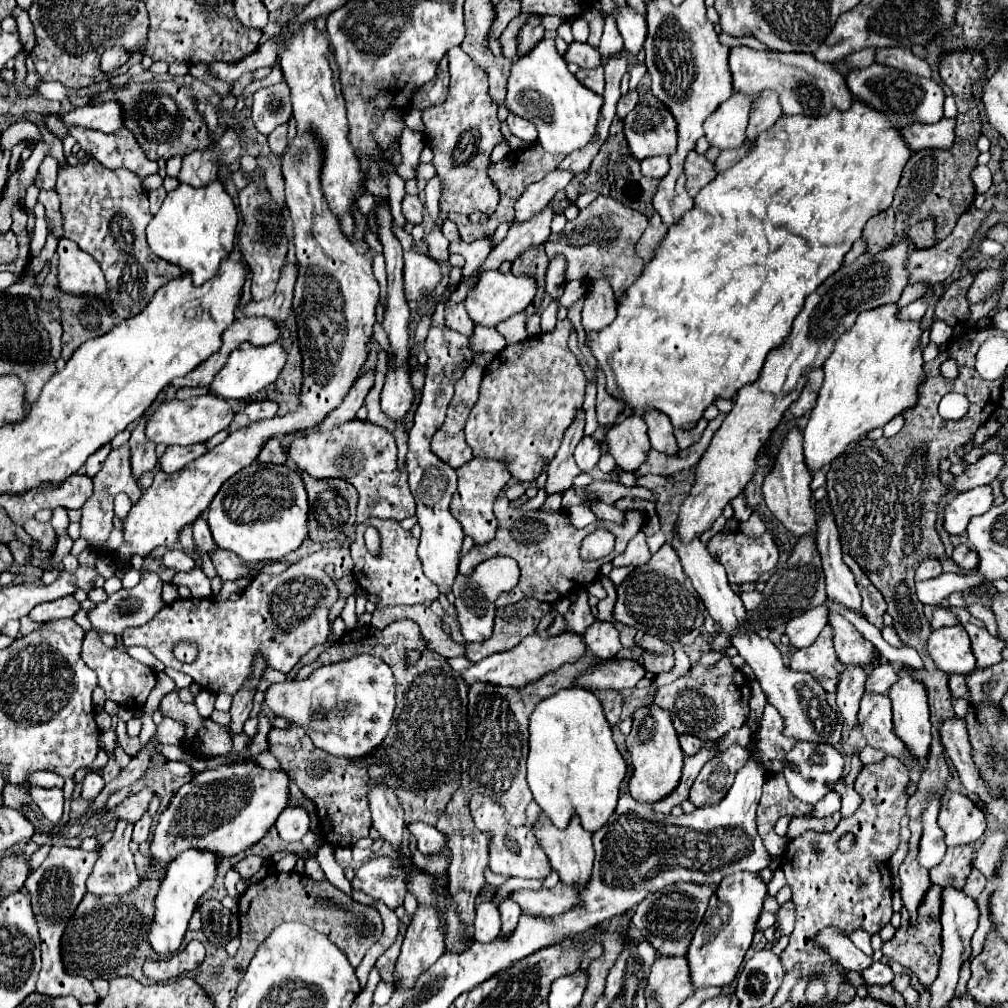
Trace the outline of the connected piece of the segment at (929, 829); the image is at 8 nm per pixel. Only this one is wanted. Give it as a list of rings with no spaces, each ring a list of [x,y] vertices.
[[[935,797],[931,801],[931,805],[925,809],[923,813],[923,837],[921,837],[921,845],[919,845],[919,855],[917,861],[921,863],[921,867],[931,869],[935,867],[943,855],[945,855],[945,833],[941,831],[941,827],[937,825],[937,813],[939,813],[939,799]]]

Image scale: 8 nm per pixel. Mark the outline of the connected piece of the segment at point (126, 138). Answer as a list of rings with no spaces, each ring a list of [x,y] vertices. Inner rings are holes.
[[[71,127],[69,135],[81,145],[81,149],[109,169],[129,169],[139,177],[157,173],[157,163],[149,161],[141,145],[129,129],[121,129],[113,135],[105,135],[95,129]]]

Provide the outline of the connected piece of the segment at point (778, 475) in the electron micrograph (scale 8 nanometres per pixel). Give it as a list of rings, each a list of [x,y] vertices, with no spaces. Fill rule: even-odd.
[[[795,427],[785,435],[783,445],[775,457],[773,469],[767,473],[763,481],[763,497],[767,509],[797,537],[813,531],[815,527],[815,509],[813,509],[811,489],[809,489],[811,479],[813,475],[805,467],[805,459],[803,459],[803,433]]]

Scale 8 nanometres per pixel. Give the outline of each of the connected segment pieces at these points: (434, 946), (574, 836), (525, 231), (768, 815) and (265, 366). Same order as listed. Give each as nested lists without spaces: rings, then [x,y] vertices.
[[[417,907],[417,913],[411,919],[411,923],[407,925],[407,933],[403,937],[401,955],[397,959],[395,973],[393,973],[393,977],[395,977],[393,987],[395,989],[413,989],[419,975],[425,973],[445,953],[445,943],[443,941],[445,941],[445,929],[439,927],[435,907]]]
[[[539,813],[539,817],[535,819],[533,823],[533,833],[535,833],[535,839],[539,843],[539,847],[543,849],[543,853],[549,857],[549,863],[551,867],[561,875],[561,881],[571,885],[571,883],[577,883],[577,885],[585,885],[585,879],[589,877],[589,869],[593,867],[593,843],[591,843],[591,833],[585,831],[577,819],[577,815],[571,817],[569,825],[565,829],[557,829],[549,817],[545,813]]]
[[[547,207],[545,211],[541,211],[541,215],[535,215],[529,223],[511,225],[507,237],[491,251],[487,261],[481,265],[481,273],[499,269],[503,261],[515,261],[521,253],[545,243],[545,239],[549,237],[549,223],[553,213],[561,213],[561,209]]]
[[[783,773],[771,775],[763,785],[763,795],[757,807],[757,829],[763,839],[773,837],[773,827],[779,817],[807,817],[813,811],[813,805],[801,803],[787,789]]]
[[[241,343],[233,355],[229,355],[227,365],[217,373],[217,377],[211,383],[211,389],[217,395],[223,395],[227,399],[247,399],[251,395],[255,395],[257,391],[265,389],[267,385],[275,383],[279,373],[285,369],[287,365],[287,353],[279,343],[271,343],[265,347],[255,347],[251,343]]]

